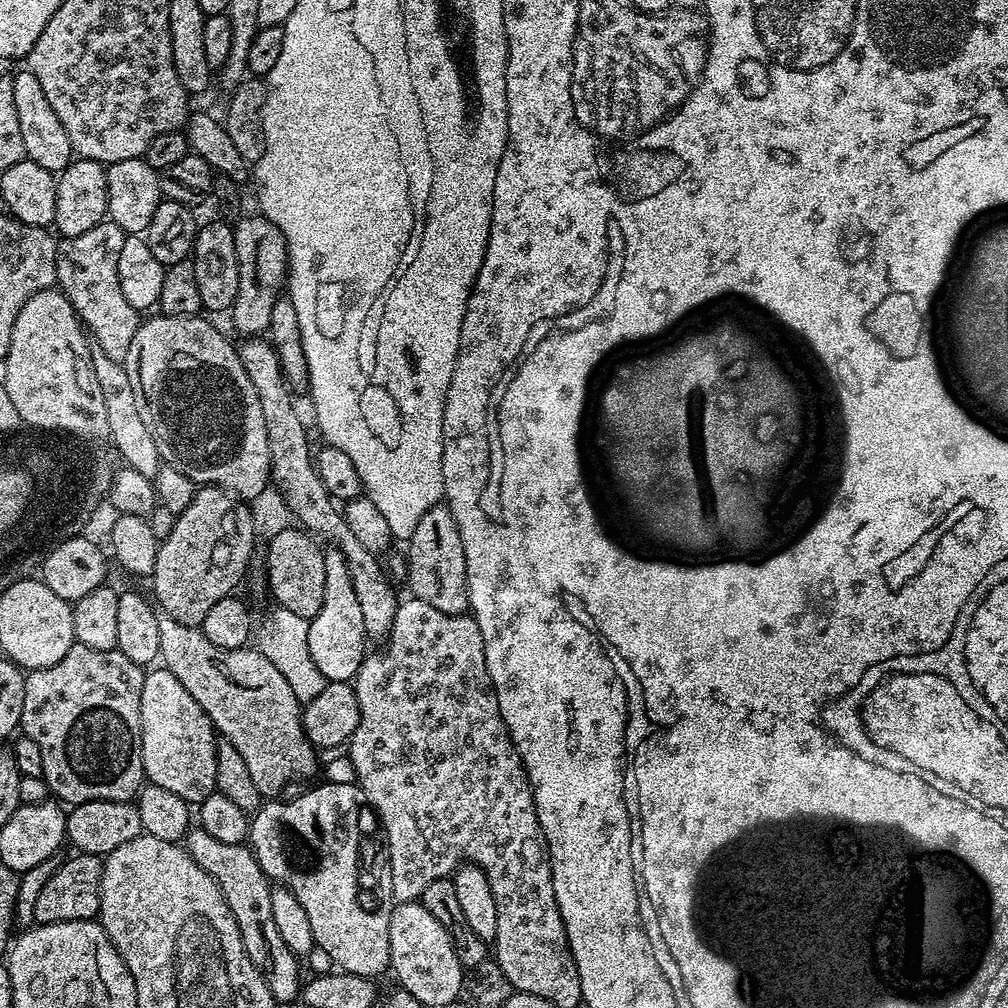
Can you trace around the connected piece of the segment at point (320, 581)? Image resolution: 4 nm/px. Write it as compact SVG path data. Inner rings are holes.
M291 526L269 537L266 552L268 586L279 607L311 620L322 608L326 572L323 547L303 529Z

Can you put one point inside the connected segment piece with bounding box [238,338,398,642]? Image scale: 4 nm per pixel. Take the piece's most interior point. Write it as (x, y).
(294, 474)

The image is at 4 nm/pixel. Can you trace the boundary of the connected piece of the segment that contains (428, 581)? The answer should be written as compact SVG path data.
M443 503L426 510L406 548L406 581L412 587L411 595L434 606L434 610L442 610L442 614L465 615L469 611L466 554L462 550L462 538L452 511Z

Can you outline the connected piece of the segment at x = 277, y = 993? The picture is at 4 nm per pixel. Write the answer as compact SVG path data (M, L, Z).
M201 826L189 831L186 837L188 853L218 882L222 894L226 898L226 906L230 906L230 914L234 914L234 922L238 922L238 930L242 934L242 946L246 946L246 954L250 962L262 974L270 994L276 999L277 1005L284 1006L292 999L299 997L302 992L300 980L300 964L298 957L287 948L278 934L278 927L274 924L271 913L270 881L262 866L258 866L258 858L252 853L247 843L230 845L218 842L212 838Z

